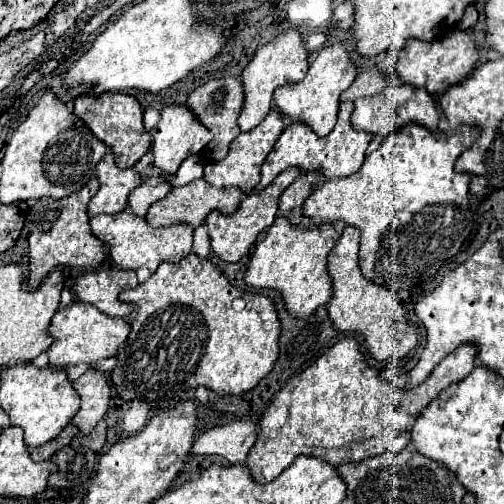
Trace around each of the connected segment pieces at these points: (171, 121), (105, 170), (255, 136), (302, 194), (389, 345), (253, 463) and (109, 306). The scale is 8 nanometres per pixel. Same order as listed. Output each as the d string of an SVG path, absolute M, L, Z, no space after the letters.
M184 104L166 106L162 110L160 122L156 124L156 128L150 134L154 138L154 160L152 162L154 162L154 166L158 166L164 172L176 172L184 158L200 152L212 140L212 132L204 124L200 124L196 114L192 114L192 110Z
M110 150L98 162L96 172L100 180L100 190L90 200L90 218L98 214L122 212L126 208L130 192L142 184L142 176L134 168L118 168L114 162L114 154Z
M274 108L256 128L252 128L248 132L240 132L240 136L234 138L234 142L230 144L230 152L224 160L206 164L204 180L210 182L212 186L238 186L242 192L250 194L262 178L260 176L260 166L262 166L264 158L268 156L268 152L274 148L282 130L284 130L284 116L280 114L280 110Z
M302 174L294 184L290 184L284 190L284 194L280 198L280 214L284 214L288 220L292 220L294 225L308 227L310 220L303 216L302 209L304 200L310 196L314 186L316 186L316 182L312 182L310 176Z
M346 226L340 236L340 242L328 256L328 272L334 284L334 296L328 304L330 318L334 326L342 332L360 330L366 338L366 346L370 354L376 360L384 362L388 358L402 358L418 342L416 328L410 322L406 322L404 306L392 290L378 286L370 282L364 274L360 274L358 248L360 248L360 230L356 226Z
M352 336L342 338L332 348L328 348L312 366L308 366L298 376L294 376L276 394L276 398L272 400L272 404L260 418L260 434L246 458L246 466L252 470L252 476L260 484L266 484L266 482L274 480L284 468L288 468L294 462L294 458L300 454L324 458L326 462L340 466L344 462L364 460L368 456L386 452L388 442L396 434L396 428L400 428L400 432L410 432L412 424L422 414L422 410L428 406L428 402L432 402L446 386L462 380L464 376L468 376L472 372L472 368L476 366L476 356L478 356L478 352L476 352L474 344L458 346L452 354L448 354L448 358L444 358L444 362L440 362L434 368L434 372L422 384L418 384L416 388L398 388L390 380L380 378L378 368L368 362L366 352L362 352L360 342L356 338L352 338Z
M112 266L112 268L84 272L82 276L78 276L74 292L80 302L94 304L104 314L132 318L136 314L136 306L130 302L120 302L118 294L124 288L134 288L136 284L138 284L136 272Z

